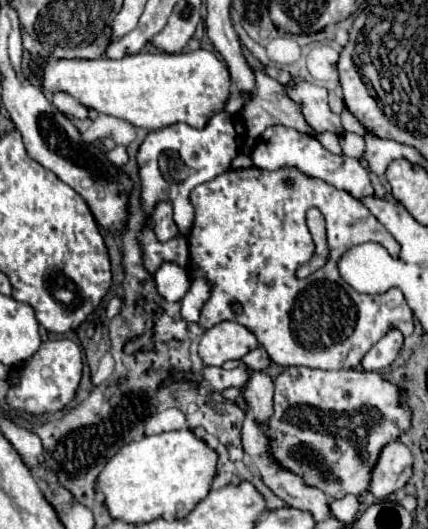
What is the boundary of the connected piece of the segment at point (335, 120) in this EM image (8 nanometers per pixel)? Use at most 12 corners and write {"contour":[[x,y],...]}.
{"contour":[[294,79],[290,99],[302,105],[316,131],[342,135],[340,115],[328,107],[324,87]]}

